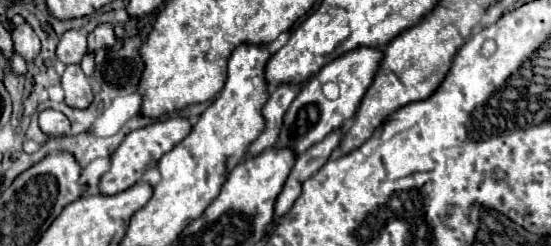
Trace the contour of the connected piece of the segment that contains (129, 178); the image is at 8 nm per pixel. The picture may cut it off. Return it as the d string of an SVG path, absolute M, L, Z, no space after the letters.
M172 116L168 120L154 122L150 126L144 126L144 128L138 128L138 130L130 132L122 140L122 144L116 148L116 152L112 154L112 166L110 166L110 170L100 180L100 192L102 194L118 194L118 192L124 192L130 186L134 186L142 178L142 174L148 168L156 166L156 162L166 152L170 152L180 140L184 140L190 130L192 130L192 124L190 124L188 118L184 118L184 116Z

